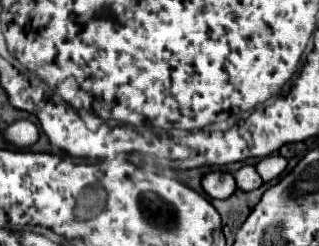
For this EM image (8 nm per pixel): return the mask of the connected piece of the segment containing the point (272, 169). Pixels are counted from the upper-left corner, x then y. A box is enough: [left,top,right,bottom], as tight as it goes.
[256,155,286,183]

